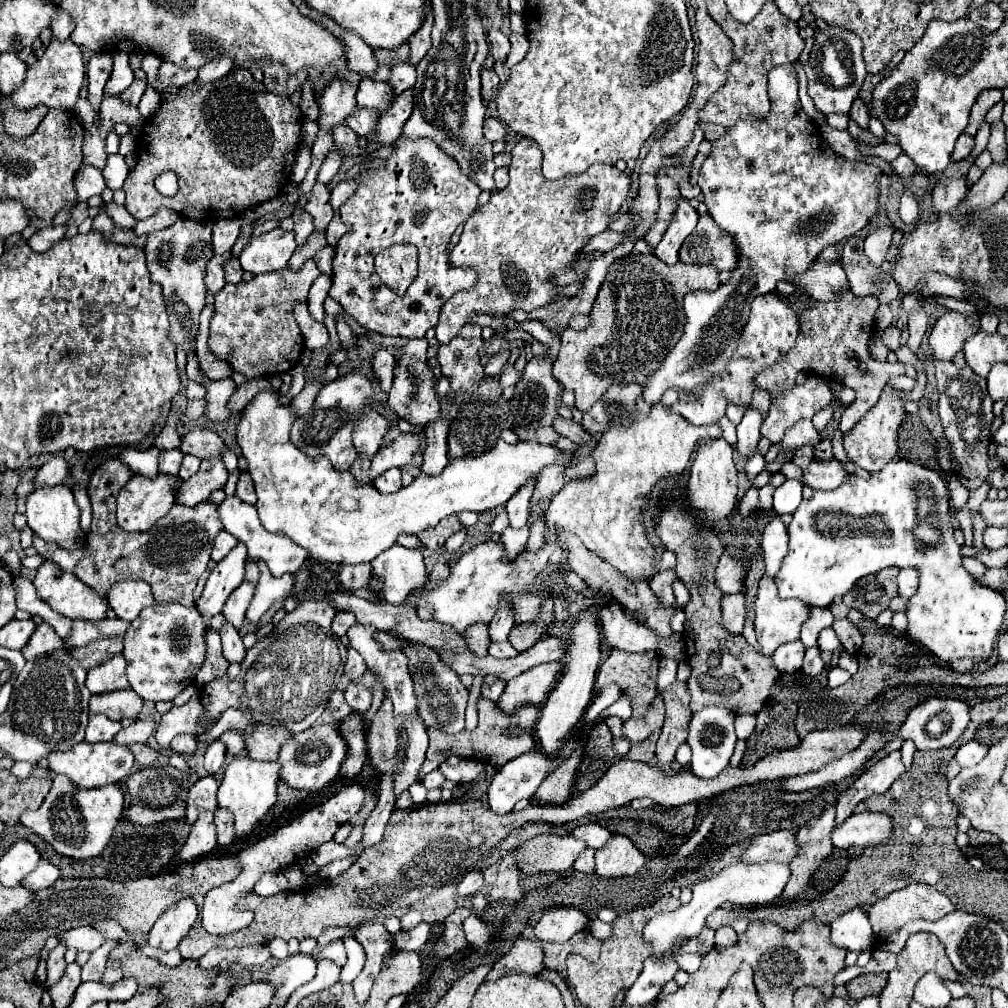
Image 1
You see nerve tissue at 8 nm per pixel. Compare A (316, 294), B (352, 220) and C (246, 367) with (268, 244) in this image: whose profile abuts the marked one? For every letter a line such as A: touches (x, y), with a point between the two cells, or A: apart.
A: apart
B: apart
C: touches (270, 272)

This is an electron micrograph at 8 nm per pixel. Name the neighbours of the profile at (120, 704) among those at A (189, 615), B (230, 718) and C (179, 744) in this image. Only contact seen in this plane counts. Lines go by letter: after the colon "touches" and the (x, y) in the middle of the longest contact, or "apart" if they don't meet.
A: touches (137, 694)
B: apart
C: apart

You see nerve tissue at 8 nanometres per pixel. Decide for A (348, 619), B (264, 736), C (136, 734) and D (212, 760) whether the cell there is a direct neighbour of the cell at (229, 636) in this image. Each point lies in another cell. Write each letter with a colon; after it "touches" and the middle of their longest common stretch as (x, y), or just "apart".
A: apart
B: apart
C: apart
D: apart

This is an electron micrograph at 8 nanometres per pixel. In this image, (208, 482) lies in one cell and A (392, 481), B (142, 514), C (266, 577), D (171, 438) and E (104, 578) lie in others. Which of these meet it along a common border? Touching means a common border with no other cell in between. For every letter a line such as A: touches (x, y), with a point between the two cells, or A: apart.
A: apart
B: touches (175, 490)
C: apart
D: apart
E: touches (193, 505)

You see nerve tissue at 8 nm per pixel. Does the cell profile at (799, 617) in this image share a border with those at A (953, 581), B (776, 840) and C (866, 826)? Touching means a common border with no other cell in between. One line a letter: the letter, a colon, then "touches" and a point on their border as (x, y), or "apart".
A: touches (789, 598)
B: apart
C: apart

